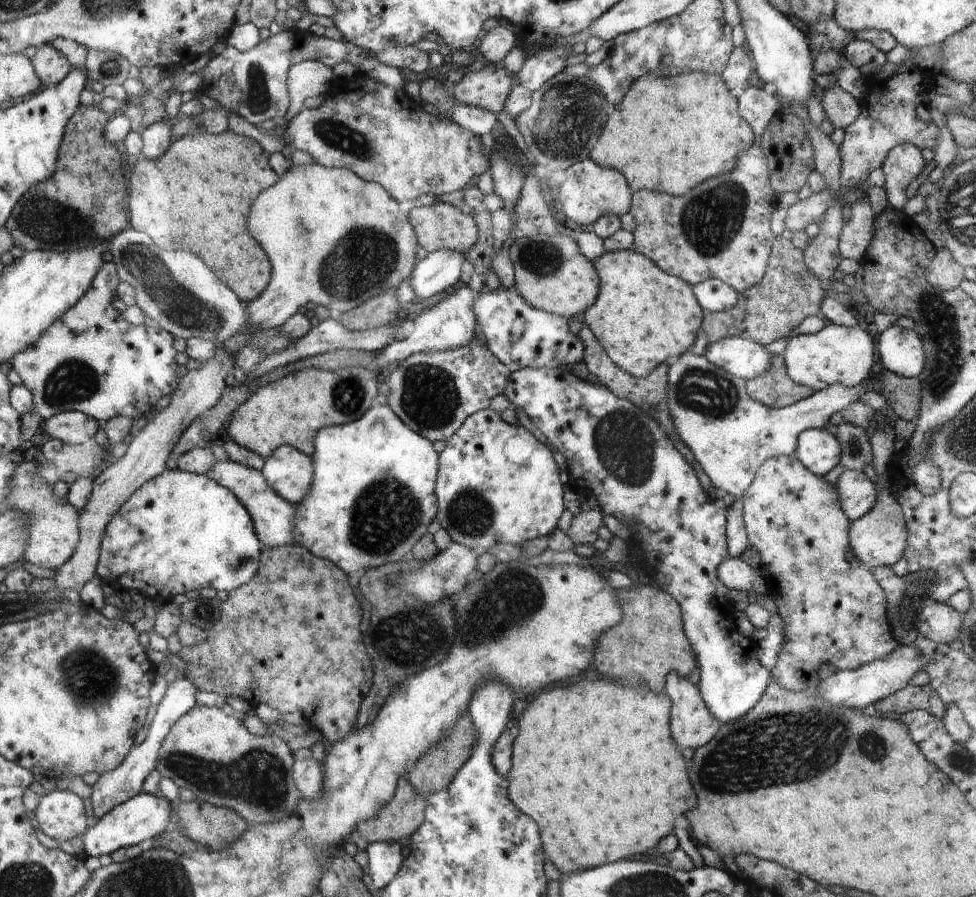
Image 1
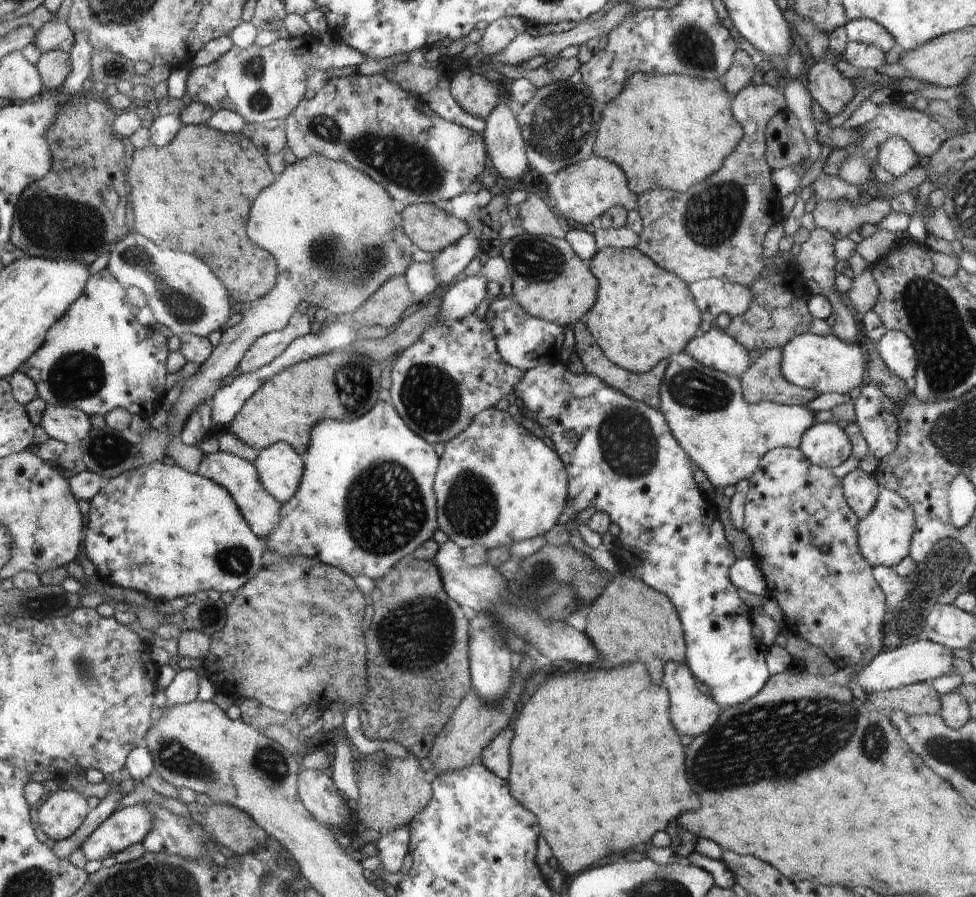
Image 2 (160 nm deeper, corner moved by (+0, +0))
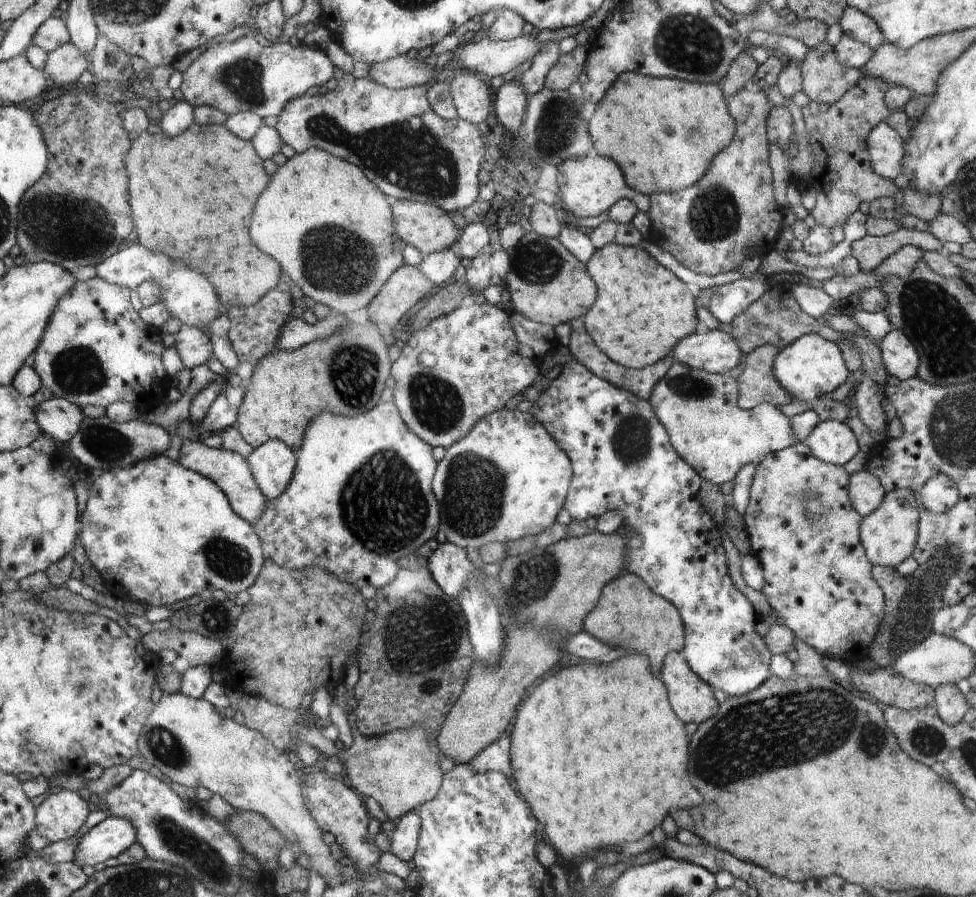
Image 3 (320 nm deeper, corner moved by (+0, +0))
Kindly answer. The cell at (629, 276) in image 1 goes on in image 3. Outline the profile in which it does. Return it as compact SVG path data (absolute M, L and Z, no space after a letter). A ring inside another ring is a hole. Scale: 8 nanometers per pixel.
M610 243L595 249L586 265L587 271L592 272L592 280L600 284L600 300L596 300L596 308L587 312L583 319L588 320L587 331L592 332L592 340L596 340L600 349L618 364L626 368L641 369L658 363L675 348L680 339L696 330L694 298L686 290L686 283L678 280L661 263L658 264L642 247Z

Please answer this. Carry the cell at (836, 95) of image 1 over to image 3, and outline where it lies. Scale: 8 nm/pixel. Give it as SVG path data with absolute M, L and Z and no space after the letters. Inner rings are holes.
M820 42L800 60L801 90L811 101L834 104L865 76L864 68L850 68L838 59L835 48Z

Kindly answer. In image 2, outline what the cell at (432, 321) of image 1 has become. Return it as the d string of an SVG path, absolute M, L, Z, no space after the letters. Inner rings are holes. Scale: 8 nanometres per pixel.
M482 270L462 281L454 282L441 300L442 319L462 320L476 311L476 307L487 298L487 276Z

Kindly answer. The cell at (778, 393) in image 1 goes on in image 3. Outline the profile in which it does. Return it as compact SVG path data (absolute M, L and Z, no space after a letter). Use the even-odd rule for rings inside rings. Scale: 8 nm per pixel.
M767 344L742 356L738 403L744 410L753 409L760 403L783 407L796 400L772 372L774 359L779 352L776 345Z

